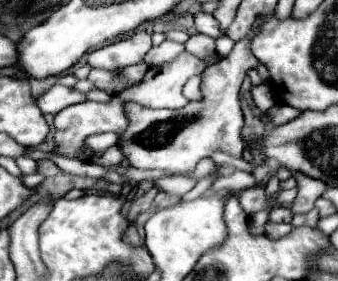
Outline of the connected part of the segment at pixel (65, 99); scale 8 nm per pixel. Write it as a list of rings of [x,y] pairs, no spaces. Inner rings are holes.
[[[52,85],[46,93],[34,97],[34,103],[40,107],[40,111],[46,113],[58,113],[64,107],[70,107],[74,103],[82,103],[86,99],[84,93],[78,93],[76,89],[70,87],[62,87],[62,85]]]

